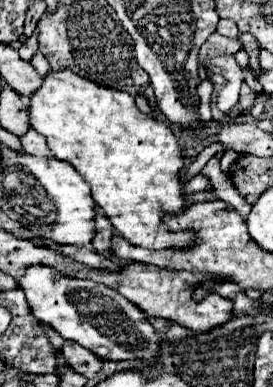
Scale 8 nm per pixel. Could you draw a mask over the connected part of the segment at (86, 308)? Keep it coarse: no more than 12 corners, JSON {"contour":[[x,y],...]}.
{"contour":[[30,266],[34,318],[100,360],[160,356],[144,310],[100,282]]}

